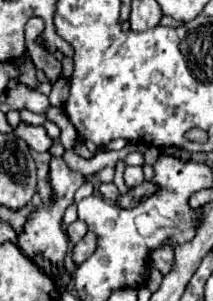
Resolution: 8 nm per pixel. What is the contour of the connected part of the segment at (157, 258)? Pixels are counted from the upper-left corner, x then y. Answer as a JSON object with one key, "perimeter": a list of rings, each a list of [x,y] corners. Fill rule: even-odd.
{"perimeter":[[[164,245],[156,251],[152,251],[152,265],[156,269],[160,269],[160,273],[168,273],[172,267],[172,261],[174,261],[174,253],[172,253],[170,245]]]}

